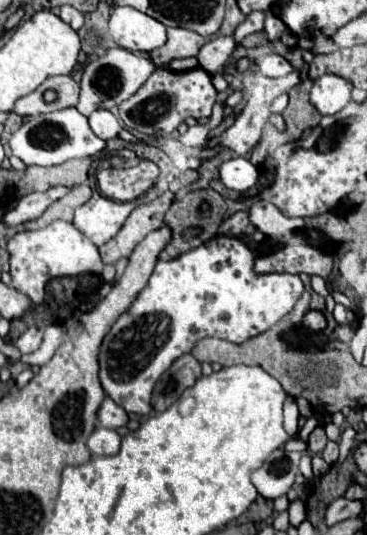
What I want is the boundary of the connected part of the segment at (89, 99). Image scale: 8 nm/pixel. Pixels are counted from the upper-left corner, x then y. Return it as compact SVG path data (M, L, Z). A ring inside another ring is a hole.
M121 47L109 49L105 53L105 57L99 57L97 61L91 61L85 67L85 73L81 79L81 97L77 103L77 111L87 117L97 109L111 109L115 105L123 103L133 93L137 93L137 89L149 79L149 75L155 69L157 69L157 65L147 57L139 57L139 55L135 55L127 49L121 49Z

